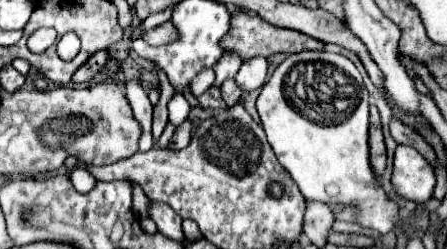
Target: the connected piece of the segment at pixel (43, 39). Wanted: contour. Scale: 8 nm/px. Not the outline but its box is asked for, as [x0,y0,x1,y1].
[27,28,57,53]

